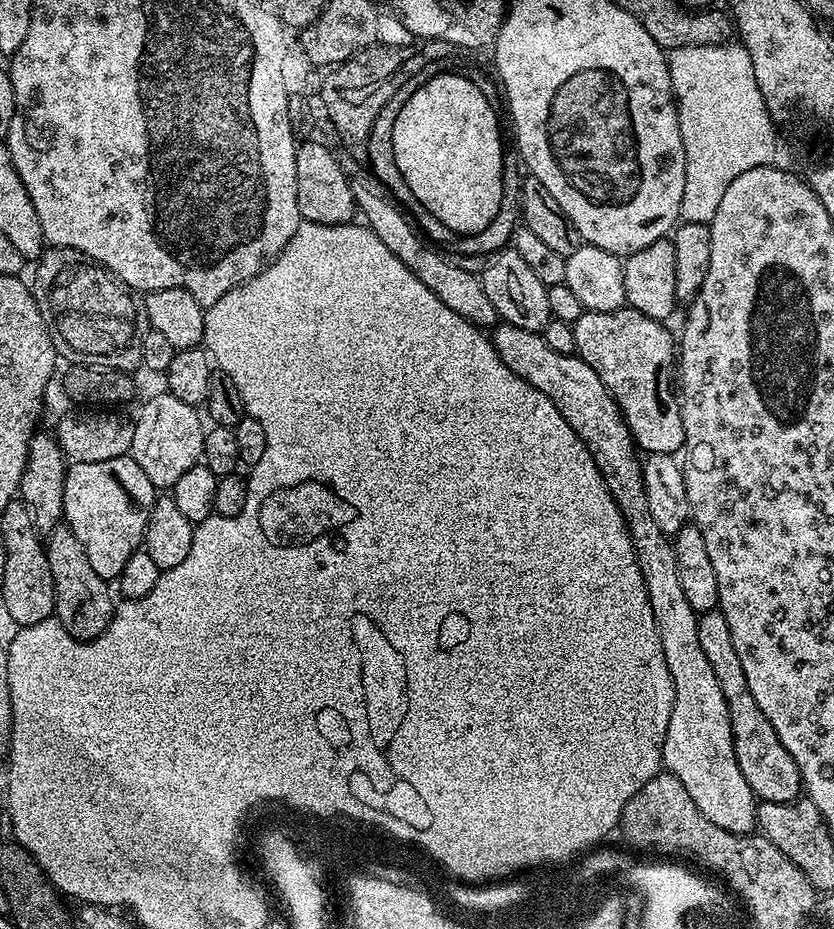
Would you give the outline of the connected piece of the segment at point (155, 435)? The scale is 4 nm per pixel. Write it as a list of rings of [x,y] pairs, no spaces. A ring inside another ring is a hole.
[[[161,391],[161,396],[152,396],[134,416],[133,444],[130,455],[142,466],[146,478],[158,490],[170,490],[196,464],[204,454],[205,430],[198,422],[196,408],[174,398],[171,392]]]

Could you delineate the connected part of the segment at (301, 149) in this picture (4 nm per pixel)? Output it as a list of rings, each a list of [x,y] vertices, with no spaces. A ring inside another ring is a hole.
[[[305,139],[296,149],[294,158],[296,171],[296,201],[301,221],[310,224],[351,224],[357,215],[356,200],[352,194],[351,182],[336,161],[333,149],[320,146],[317,142]]]

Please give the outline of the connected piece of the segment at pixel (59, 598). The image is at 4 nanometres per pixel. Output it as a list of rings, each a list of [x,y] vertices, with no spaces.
[[[61,522],[57,524],[54,531],[47,533],[44,553],[50,562],[50,574],[54,578],[54,598],[56,599],[55,619],[60,621],[60,625],[73,636],[75,640],[93,640],[98,634],[106,630],[106,626],[112,620],[114,611],[114,599],[109,581],[102,578],[102,574],[94,571],[94,566],[90,566],[90,558],[86,554],[86,549],[82,542],[74,535],[74,530],[70,530],[68,525]]]

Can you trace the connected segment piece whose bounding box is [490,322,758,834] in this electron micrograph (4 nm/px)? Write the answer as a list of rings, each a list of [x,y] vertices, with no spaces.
[[[503,322],[491,329],[490,339],[502,362],[506,362],[518,378],[530,382],[534,390],[542,390],[542,394],[554,402],[558,414],[570,422],[570,430],[582,438],[626,522],[638,558],[638,570],[642,570],[642,582],[646,582],[646,594],[654,610],[654,622],[662,638],[662,654],[676,691],[670,726],[666,726],[662,746],[663,767],[672,772],[682,786],[686,786],[686,794],[694,798],[694,806],[698,806],[714,826],[722,826],[722,830],[727,832],[751,833],[756,828],[758,801],[750,790],[750,782],[742,778],[734,754],[726,698],[722,698],[722,686],[718,686],[714,669],[710,667],[706,654],[702,654],[696,625],[698,613],[682,595],[678,562],[674,562],[670,536],[658,528],[650,514],[646,486],[643,485],[642,460],[628,423],[624,421],[610,390],[606,390],[602,378],[598,378],[598,374],[594,374],[594,370],[590,370],[588,363],[579,356],[558,354],[558,350],[546,346],[541,333]]]

